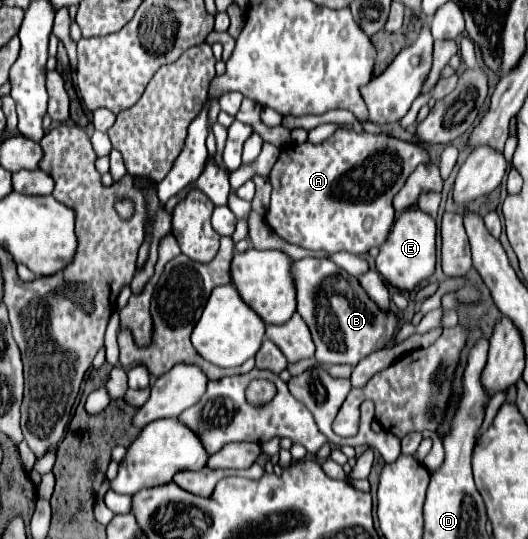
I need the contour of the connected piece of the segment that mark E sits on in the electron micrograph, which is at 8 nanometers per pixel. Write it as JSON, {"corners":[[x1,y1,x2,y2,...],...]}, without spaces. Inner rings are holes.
{"corners":[[418,207,404,211,396,219,386,243,380,245,380,253,376,257,376,269,384,281,388,281,392,287,402,289,402,291,412,291,420,283,428,281,436,269,436,223,434,219,422,213]]}

